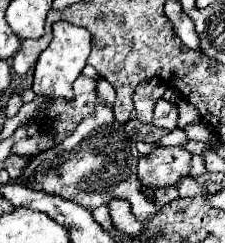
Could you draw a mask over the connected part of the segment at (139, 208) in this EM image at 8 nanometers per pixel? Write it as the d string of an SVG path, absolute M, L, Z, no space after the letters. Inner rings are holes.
M97 95L93 115L87 115L83 123L73 131L73 135L69 135L63 143L53 145L51 149L33 157L23 171L19 185L55 193L63 199L87 207L89 211L109 203L111 199L123 197L131 203L139 221L147 221L157 213L157 207L153 207L153 203L141 193L141 183L137 179L137 159L139 153L135 149L135 141L125 135L125 127L117 123L111 105L107 105Z

